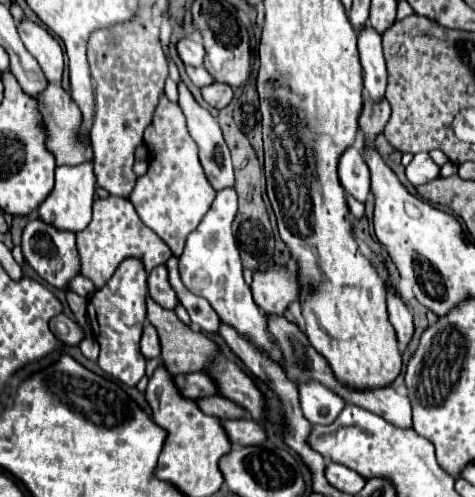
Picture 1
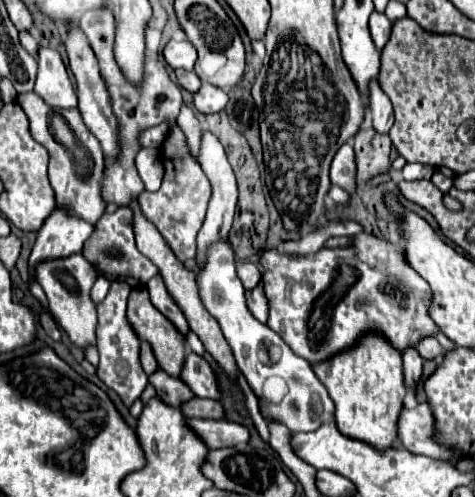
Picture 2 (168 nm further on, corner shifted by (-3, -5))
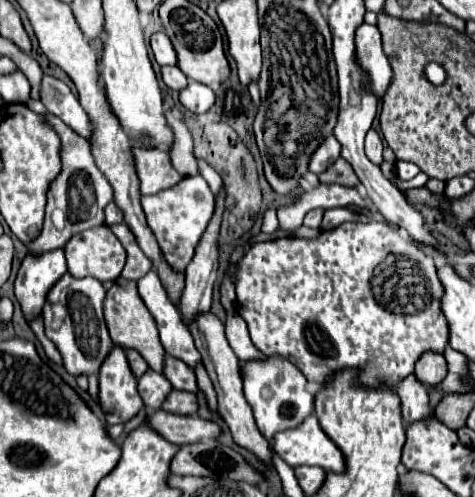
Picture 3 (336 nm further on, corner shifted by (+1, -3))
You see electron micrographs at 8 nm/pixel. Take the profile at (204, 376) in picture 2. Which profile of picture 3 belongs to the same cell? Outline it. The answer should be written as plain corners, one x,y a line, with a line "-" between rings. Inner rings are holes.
166,356
164,374
176,390
186,390
186,392
196,392
198,390
194,370
186,362
182,362
174,356

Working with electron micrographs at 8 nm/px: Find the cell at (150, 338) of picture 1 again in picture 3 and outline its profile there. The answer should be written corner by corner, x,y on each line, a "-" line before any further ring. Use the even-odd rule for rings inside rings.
132,348
126,352
126,356
128,356
128,364
130,364
130,368
132,368
134,376
136,376
136,378
140,378
140,376
148,370
146,360
144,360
142,356
138,356
138,352
136,352
136,350
132,350

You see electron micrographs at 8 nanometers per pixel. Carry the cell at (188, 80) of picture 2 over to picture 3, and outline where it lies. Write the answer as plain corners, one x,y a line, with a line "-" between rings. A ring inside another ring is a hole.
164,66
162,68
162,80
172,90
182,90
188,86
188,78
178,66

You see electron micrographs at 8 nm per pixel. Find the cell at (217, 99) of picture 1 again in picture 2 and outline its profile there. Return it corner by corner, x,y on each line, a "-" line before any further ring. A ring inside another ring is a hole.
204,84
196,94
194,94
194,106
202,114
214,114
220,112
228,102
228,94
212,84

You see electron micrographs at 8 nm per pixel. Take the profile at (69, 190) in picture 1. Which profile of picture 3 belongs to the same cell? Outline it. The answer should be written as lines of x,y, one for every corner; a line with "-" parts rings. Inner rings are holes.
50,250
42,254
26,254
16,276
14,292
24,310
26,320
42,312
42,304
50,286
66,272
64,250

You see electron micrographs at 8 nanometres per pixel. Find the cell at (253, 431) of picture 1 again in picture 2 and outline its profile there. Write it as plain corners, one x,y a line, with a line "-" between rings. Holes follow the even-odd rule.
190,418
186,420
186,426
194,428
194,434
200,434
204,438
202,442
208,448
226,448
226,446
234,446
240,442
248,442
250,438
248,428
236,422
228,422
228,420
210,422
202,418

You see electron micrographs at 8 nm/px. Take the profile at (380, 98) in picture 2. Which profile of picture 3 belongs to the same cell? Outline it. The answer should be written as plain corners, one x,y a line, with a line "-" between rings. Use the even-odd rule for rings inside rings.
370,128
368,134
366,134
366,156
374,164
382,162
382,138
380,138
380,134
374,128

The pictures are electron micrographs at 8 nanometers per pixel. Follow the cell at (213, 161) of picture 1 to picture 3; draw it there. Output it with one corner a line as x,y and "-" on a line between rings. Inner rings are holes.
222,186
218,192
218,198
216,198
216,208
214,208
212,220
206,226
206,230
196,246
194,258
190,260
190,264
186,268
186,288
184,288
184,294
180,298
180,312
182,312
184,320
192,320
198,312
210,310
214,282
218,278
218,236
220,236
220,224
222,224
222,214
224,214
224,202
226,202
226,190

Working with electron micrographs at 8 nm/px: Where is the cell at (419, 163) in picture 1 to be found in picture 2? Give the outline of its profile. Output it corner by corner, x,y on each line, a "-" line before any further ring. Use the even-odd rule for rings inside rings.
406,164
402,168
404,180
430,180
432,172
434,172
434,168
426,166
426,164

